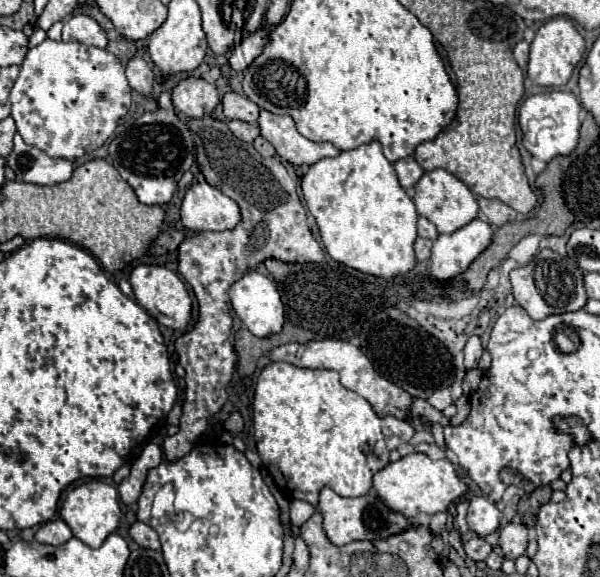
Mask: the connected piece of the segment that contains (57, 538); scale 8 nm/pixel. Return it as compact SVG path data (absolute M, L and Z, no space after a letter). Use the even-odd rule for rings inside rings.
M52 520L42 524L36 530L36 542L40 544L52 544L52 546L60 546L64 542L68 542L72 538L72 530L68 528L68 524L64 520Z

